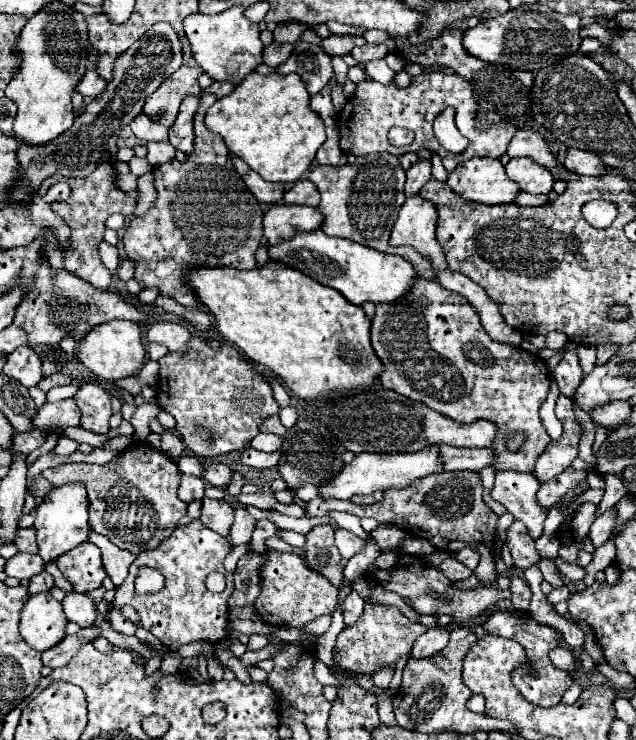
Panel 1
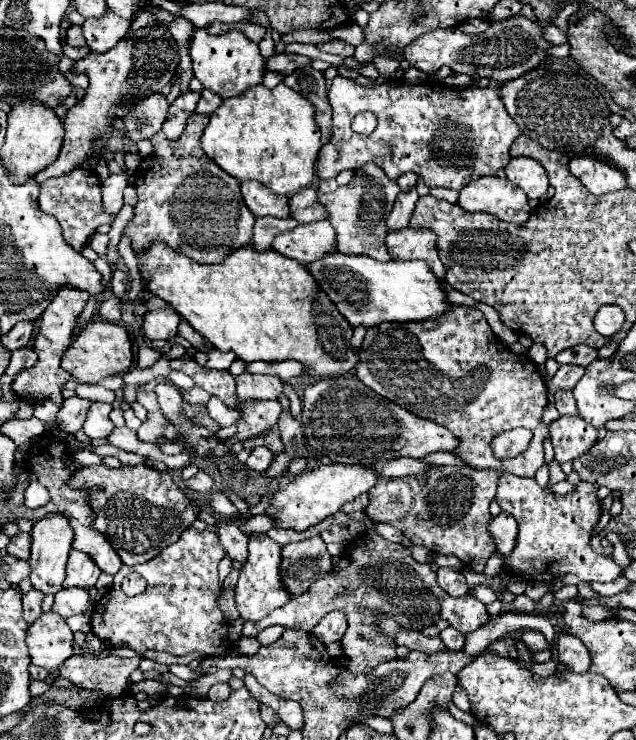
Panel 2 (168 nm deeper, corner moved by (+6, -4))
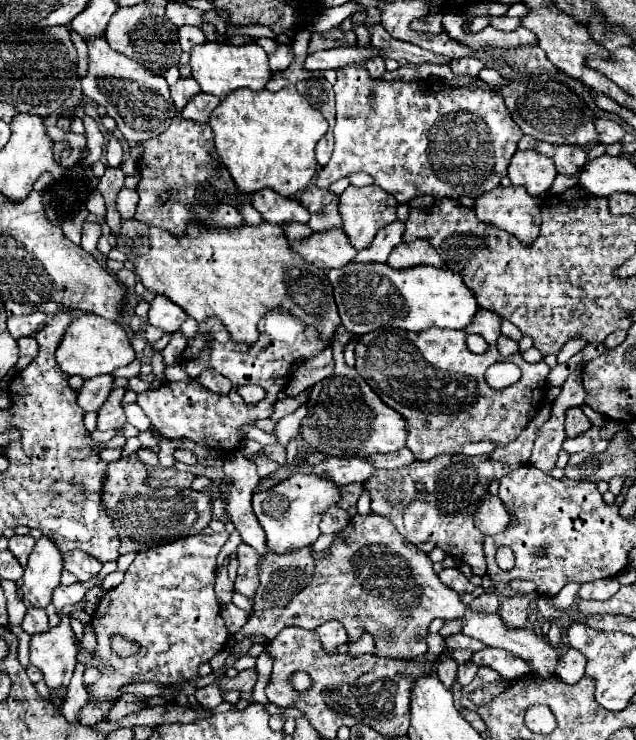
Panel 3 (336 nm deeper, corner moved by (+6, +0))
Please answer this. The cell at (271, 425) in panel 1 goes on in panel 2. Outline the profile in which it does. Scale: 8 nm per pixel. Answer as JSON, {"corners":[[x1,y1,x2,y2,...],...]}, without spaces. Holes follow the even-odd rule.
{"corners":[[273,431,273,433,269,433,269,435,257,437,257,439,253,441,253,445,265,445,267,449,273,451,273,455,277,455,277,453,283,451,283,443,281,443,281,439,279,439,279,431]]}

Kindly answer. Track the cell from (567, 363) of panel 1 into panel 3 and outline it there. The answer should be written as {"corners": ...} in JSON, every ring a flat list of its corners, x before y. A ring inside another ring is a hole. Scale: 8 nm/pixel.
{"corners":[[571,407,567,411,567,419,565,419,565,433,567,433,567,437,575,437,575,435,587,431,589,427,591,427,591,423,585,417,581,407]]}

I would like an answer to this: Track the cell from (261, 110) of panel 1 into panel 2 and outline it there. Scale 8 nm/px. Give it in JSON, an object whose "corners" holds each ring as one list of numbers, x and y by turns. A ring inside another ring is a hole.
{"corners":[[279,83,275,89,257,85,237,97,223,99,205,127,201,147,209,159,237,181,255,179,277,195,291,195,311,183,323,145,315,123,315,107]]}

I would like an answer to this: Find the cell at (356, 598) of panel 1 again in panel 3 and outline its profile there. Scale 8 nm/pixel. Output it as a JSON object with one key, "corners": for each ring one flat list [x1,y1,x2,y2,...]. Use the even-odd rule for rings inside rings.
{"corners":[[335,619,329,621,329,623,323,623,315,631,319,633,319,639,321,639,325,651,329,651,329,653,333,653,337,645,347,643,347,631,345,631,345,627,341,623,337,623]]}

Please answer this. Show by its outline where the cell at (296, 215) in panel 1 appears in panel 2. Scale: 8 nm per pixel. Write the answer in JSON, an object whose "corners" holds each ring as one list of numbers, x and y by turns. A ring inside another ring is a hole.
{"corners":[[329,221,297,225,293,231,277,235,273,241,273,249,301,263,313,263,323,259,327,253,337,251,335,229]]}

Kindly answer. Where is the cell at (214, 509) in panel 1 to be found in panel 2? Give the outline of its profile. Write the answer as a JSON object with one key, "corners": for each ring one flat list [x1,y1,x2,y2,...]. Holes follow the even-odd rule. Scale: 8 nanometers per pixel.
{"corners":[[221,521,217,535,219,535,219,539,221,539,227,555,233,561,239,561,239,563,247,561,247,543,249,543,249,537,243,535,235,523]]}

